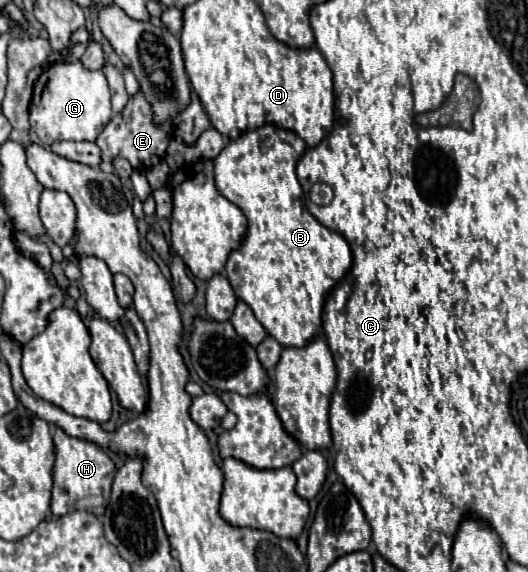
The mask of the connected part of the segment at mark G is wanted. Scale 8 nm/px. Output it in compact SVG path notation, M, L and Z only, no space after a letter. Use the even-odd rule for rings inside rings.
M79 60L73 64L55 62L47 66L47 70L35 82L29 106L29 122L39 140L47 146L57 140L95 142L111 118L111 92L101 70L85 70Z

